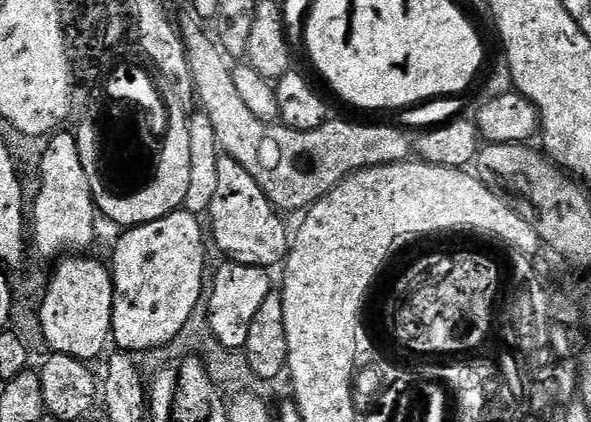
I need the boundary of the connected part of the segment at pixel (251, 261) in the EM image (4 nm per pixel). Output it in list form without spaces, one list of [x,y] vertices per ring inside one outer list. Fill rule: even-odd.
[[[222,154],[217,168],[218,190],[209,212],[210,236],[221,247],[228,262],[268,271],[274,270],[274,265],[282,266],[293,244],[292,234],[287,234],[287,225],[283,222],[284,214],[275,208],[265,191],[261,191],[257,179],[253,179],[253,175],[249,175],[249,171],[234,158]]]

